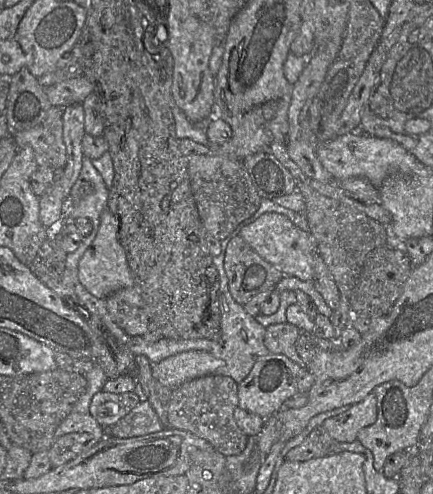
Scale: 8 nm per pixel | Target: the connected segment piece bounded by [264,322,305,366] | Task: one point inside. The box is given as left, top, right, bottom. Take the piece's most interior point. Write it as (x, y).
(280, 338)

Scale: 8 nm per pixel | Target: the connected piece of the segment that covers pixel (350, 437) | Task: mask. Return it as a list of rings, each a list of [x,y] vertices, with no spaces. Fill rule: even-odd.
[[[371,392],[346,412],[325,420],[322,426],[337,442],[350,443],[357,439],[357,434],[362,428],[374,424],[376,419],[377,400]]]

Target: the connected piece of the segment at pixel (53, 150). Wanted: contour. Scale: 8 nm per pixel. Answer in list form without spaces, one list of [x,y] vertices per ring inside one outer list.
[[[52,105],[48,110],[45,119],[39,125],[28,130],[14,133],[18,148],[29,146],[33,149],[37,165],[47,166],[53,170],[64,169],[67,162],[67,156],[63,141],[62,116],[63,108]]]

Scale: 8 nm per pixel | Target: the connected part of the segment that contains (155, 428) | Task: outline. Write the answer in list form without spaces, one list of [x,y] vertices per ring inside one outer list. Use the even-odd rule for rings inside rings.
[[[140,401],[127,415],[104,429],[106,435],[132,438],[159,432],[164,429],[164,426],[151,404],[148,401]]]

